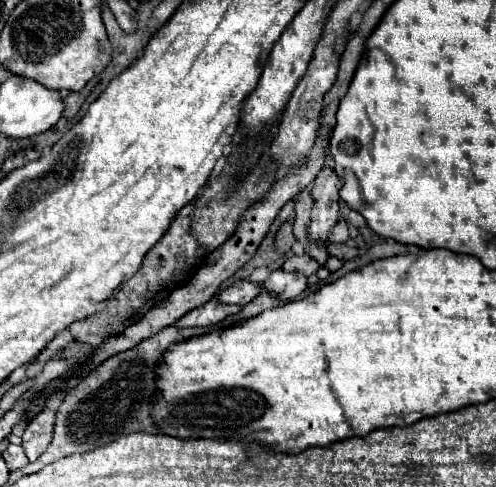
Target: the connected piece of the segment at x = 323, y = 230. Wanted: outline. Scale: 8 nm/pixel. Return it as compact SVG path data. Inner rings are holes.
M325 166L323 172L315 178L313 188L315 208L311 212L311 226L309 226L309 238L313 244L327 246L329 242L329 232L339 220L339 188L341 180L333 172L333 168Z

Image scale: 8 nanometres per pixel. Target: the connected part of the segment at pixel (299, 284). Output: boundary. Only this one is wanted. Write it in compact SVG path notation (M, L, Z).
M275 270L261 286L271 296L277 296L281 302L289 302L289 300L295 300L307 288L307 278L303 274Z

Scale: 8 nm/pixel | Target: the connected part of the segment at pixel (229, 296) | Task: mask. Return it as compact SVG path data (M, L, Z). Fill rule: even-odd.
M237 280L233 286L229 286L227 290L217 294L217 300L221 304L237 304L237 306L245 306L249 304L257 294L259 294L259 286L249 282L249 280Z

